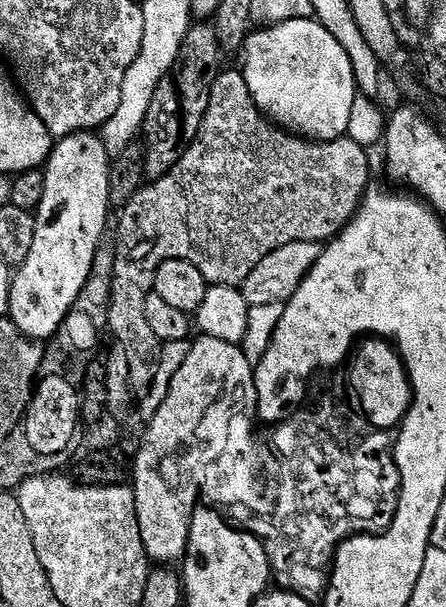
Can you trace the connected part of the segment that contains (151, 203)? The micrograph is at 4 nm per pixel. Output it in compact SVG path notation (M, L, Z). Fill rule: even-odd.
M239 68L230 69L220 72L216 82L212 84L210 107L202 119L202 127L198 131L192 146L184 152L182 159L166 176L159 177L157 181L145 184L144 188L139 189L134 195L134 199L130 199L130 203L123 206L121 212L124 214L120 217L120 225L118 224L114 283L110 295L107 328L112 329L113 335L116 336L114 338L115 344L120 345L122 351L126 351L126 359L130 363L130 385L133 394L136 395L146 394L155 377L158 342L150 331L150 326L146 323L146 299L148 294L153 292L152 284L156 278L158 267L162 263L166 263L170 259L182 259L186 263L194 263L194 267L198 267L198 271L202 271L202 275L207 279L209 286L243 286L246 275L250 275L250 271L254 271L254 267L258 267L258 263L262 263L262 259L266 259L266 255L270 255L270 251L278 251L278 247L286 247L286 243L298 243L299 241L327 243L332 238L340 236L340 232L352 222L352 218L359 211L360 203L364 200L364 194L370 188L368 180L372 177L372 169L368 166L369 150L365 146L354 143L354 139L347 135L333 141L309 141L277 127L261 113L259 107L254 103L254 99L250 95L250 87L246 87L243 72Z

